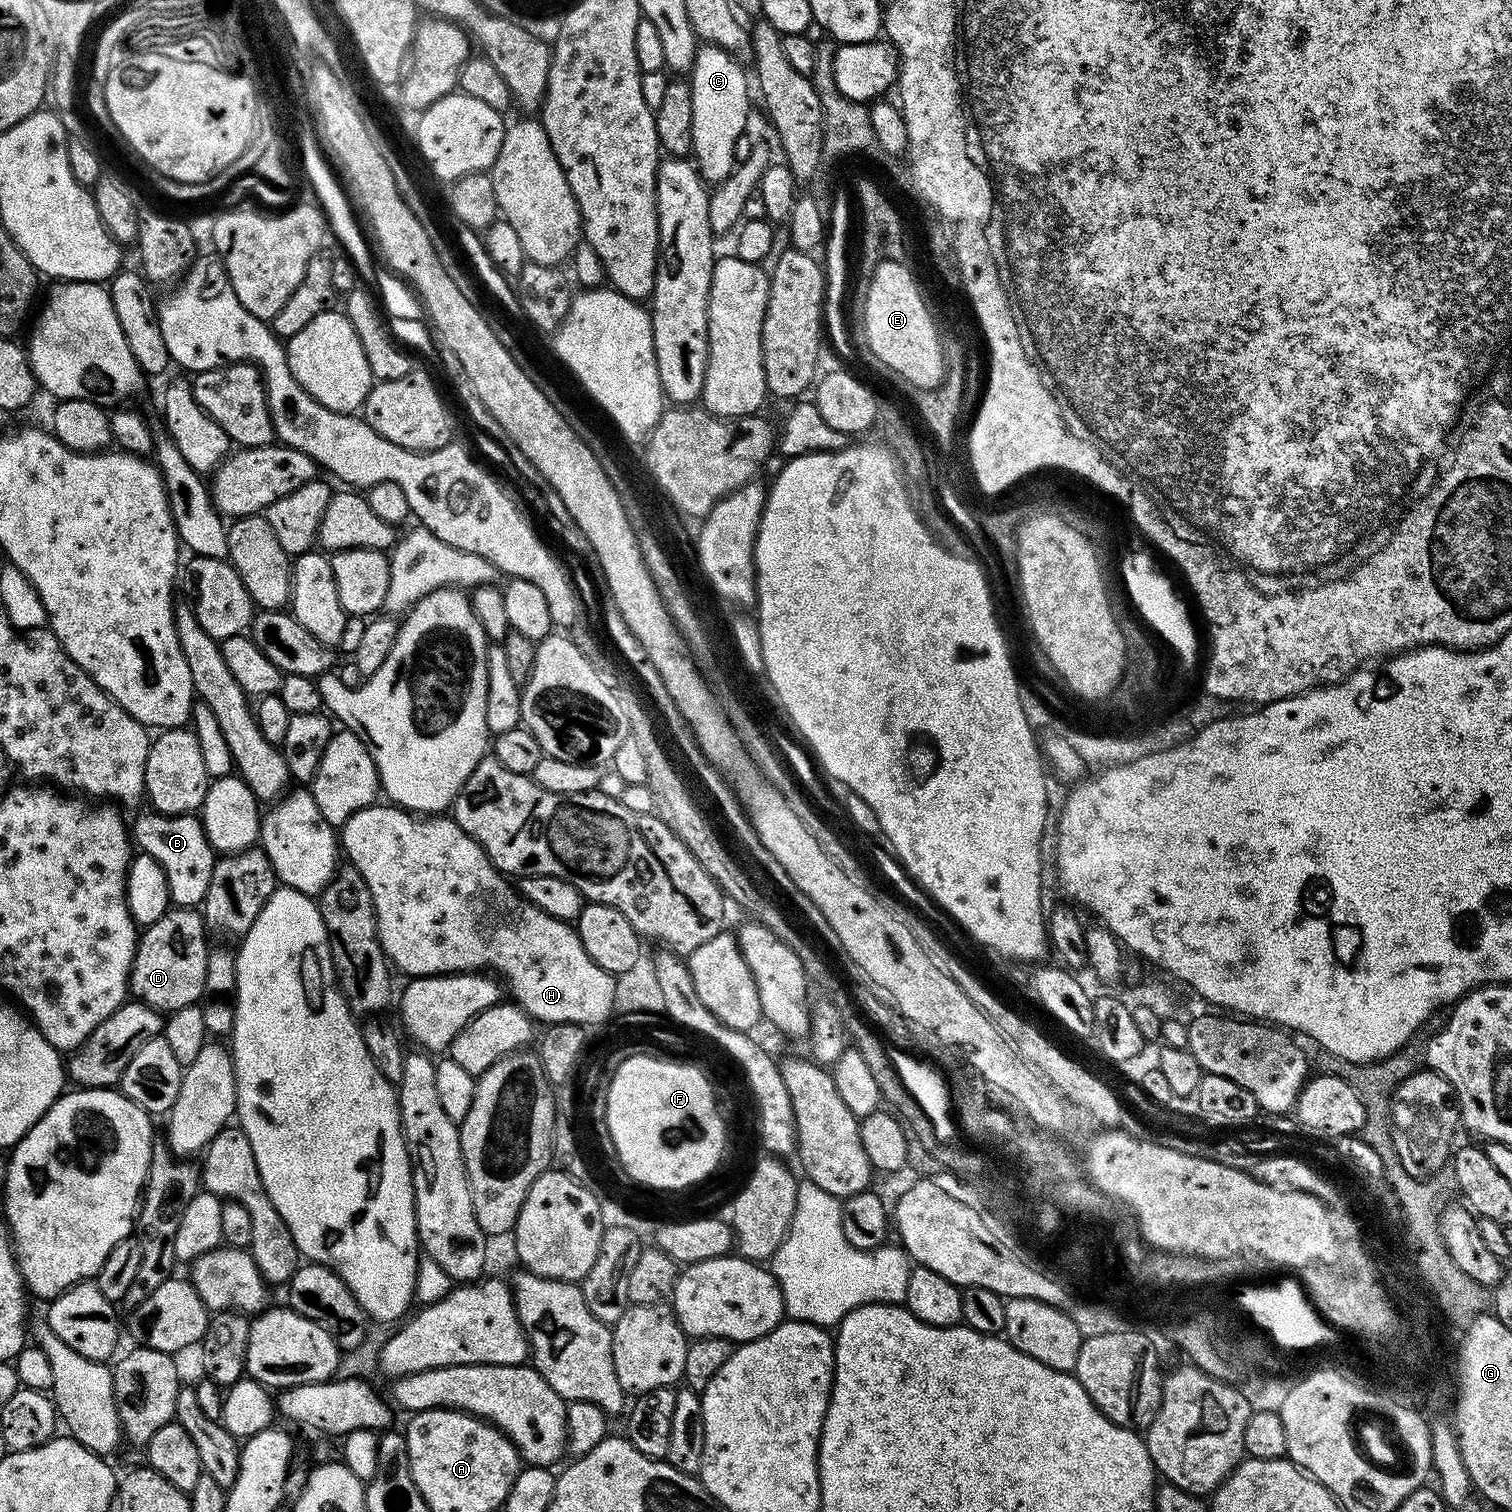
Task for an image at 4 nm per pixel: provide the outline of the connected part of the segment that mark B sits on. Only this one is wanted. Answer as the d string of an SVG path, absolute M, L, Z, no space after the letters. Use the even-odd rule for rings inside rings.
M147 810L133 823L130 828L134 844L143 855L154 858L162 866L168 883L168 899L178 908L196 908L203 905L206 890L210 886L210 874L214 874L218 856L208 841L208 833L204 831L204 822L199 815L163 816L161 812Z

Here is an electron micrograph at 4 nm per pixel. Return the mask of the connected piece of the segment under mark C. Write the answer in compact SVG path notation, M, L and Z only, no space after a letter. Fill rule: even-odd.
M705 43L697 47L696 63L692 65L690 83L692 85L692 97L694 98L694 142L692 143L692 156L696 171L699 172L701 180L709 185L715 186L736 167L738 161L734 154L734 146L740 136L745 135L748 124L748 84L750 88L750 76L744 73L744 68L731 52L719 48L712 43Z

